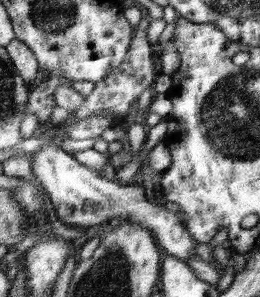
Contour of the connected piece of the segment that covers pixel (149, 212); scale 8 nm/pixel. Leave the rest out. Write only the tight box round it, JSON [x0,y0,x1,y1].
[32,142,198,262]

